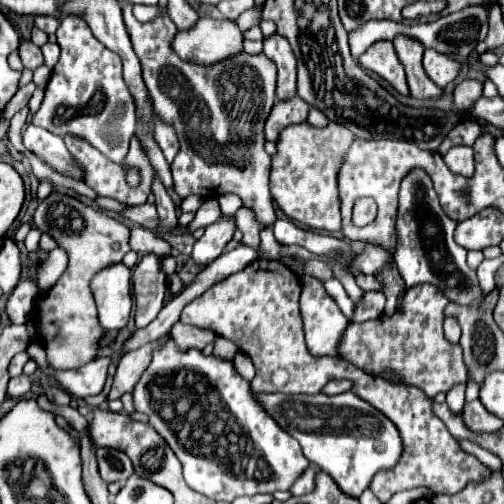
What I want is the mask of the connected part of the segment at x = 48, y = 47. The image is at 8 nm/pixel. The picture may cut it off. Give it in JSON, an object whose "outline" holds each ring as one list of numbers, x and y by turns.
{"outline":[[47,42,41,50,43,50,43,56,45,56,45,66,53,68,57,64,57,58,59,58,59,44]]}

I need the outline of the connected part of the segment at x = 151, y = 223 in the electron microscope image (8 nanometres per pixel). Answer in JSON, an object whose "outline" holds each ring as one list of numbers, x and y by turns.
{"outline":[[145,202,143,206,127,206,121,216,133,224,139,224,143,228,155,228,157,226,157,212,155,212,155,204]]}

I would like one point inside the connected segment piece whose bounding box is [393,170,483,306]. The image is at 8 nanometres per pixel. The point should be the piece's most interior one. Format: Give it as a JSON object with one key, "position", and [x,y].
{"position":[426,252]}

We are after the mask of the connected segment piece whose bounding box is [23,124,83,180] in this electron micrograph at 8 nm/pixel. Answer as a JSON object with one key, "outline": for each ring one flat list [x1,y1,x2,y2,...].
{"outline":[[29,124,27,130,23,132,23,144,29,152,39,156,43,162,53,166,57,172,79,180,83,172,73,164,71,154,67,152,63,140,49,130,39,130,39,126]]}

